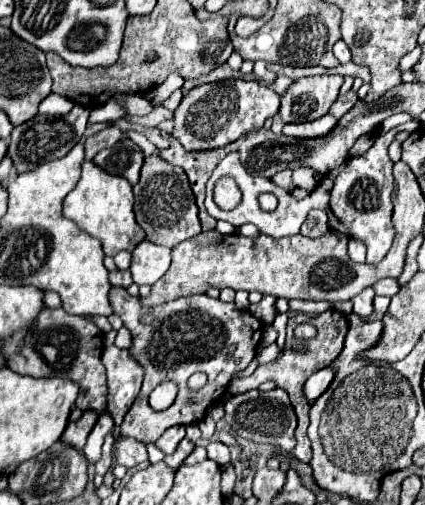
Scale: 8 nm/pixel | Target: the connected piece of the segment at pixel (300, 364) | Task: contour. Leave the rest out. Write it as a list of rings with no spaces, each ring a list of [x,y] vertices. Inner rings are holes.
[[[330,309],[330,311],[326,311],[326,313],[322,313],[322,315],[316,315],[316,317],[314,317],[314,315],[302,315],[302,313],[296,315],[296,317],[290,317],[290,319],[288,319],[288,333],[286,333],[286,349],[284,349],[284,355],[282,355],[278,361],[260,365],[250,377],[232,379],[230,385],[228,385],[228,391],[230,391],[232,395],[236,395],[236,393],[244,393],[244,391],[256,389],[256,387],[258,387],[262,381],[266,381],[266,379],[274,379],[278,387],[282,387],[282,389],[288,391],[290,401],[292,401],[292,405],[294,405],[294,409],[296,409],[296,415],[298,415],[298,427],[296,427],[298,445],[292,449],[292,455],[298,457],[298,459],[302,459],[304,463],[308,463],[310,457],[312,457],[310,439],[308,439],[308,435],[306,435],[310,403],[308,403],[308,399],[306,399],[306,395],[304,395],[304,383],[306,383],[306,379],[308,379],[312,373],[316,373],[316,371],[324,369],[324,367],[328,367],[330,363],[334,363],[334,359],[340,355],[340,351],[342,351],[342,347],[344,347],[344,335],[346,335],[346,331],[348,331],[348,319],[346,319],[346,315],[338,313],[336,309]],[[300,323],[310,323],[310,325],[314,325],[318,333],[316,333],[312,339],[298,339],[298,337],[294,337],[294,329],[296,329]]]

